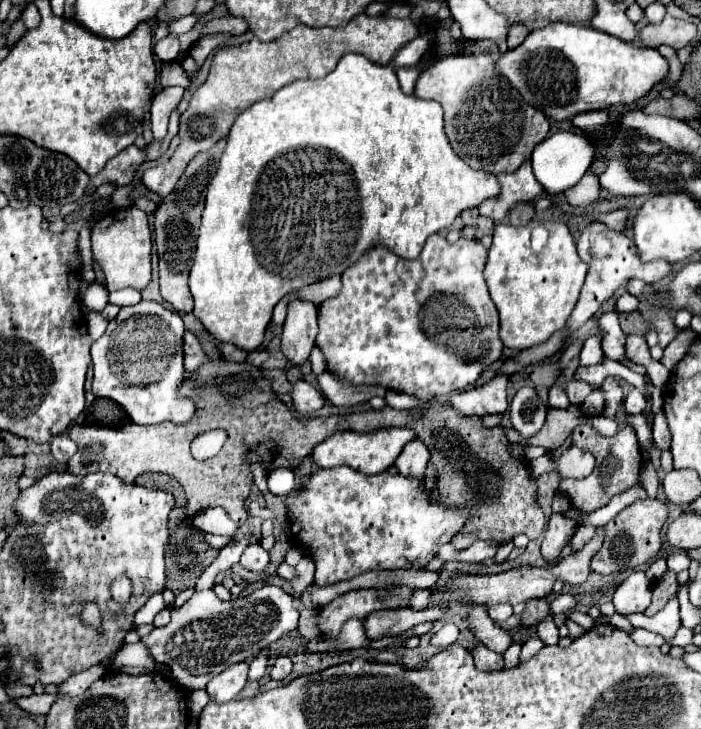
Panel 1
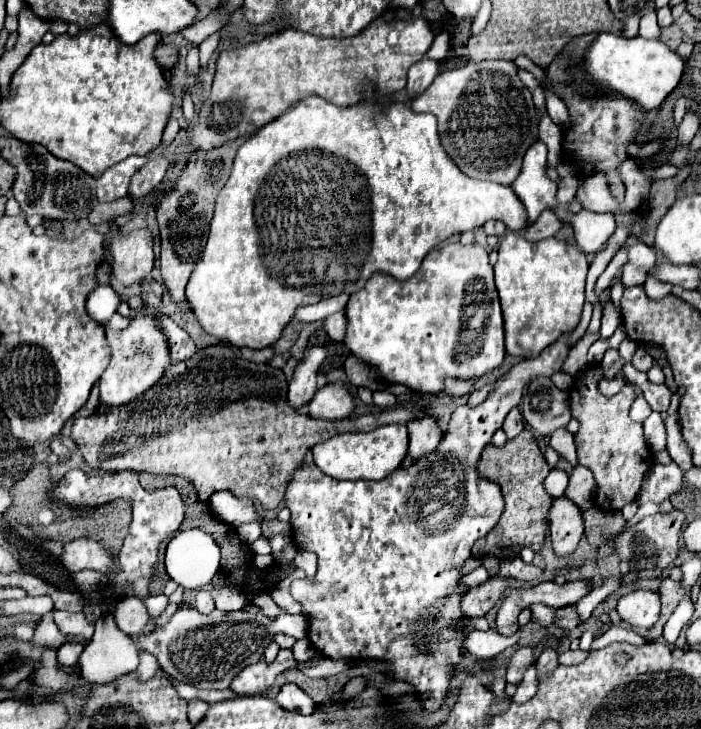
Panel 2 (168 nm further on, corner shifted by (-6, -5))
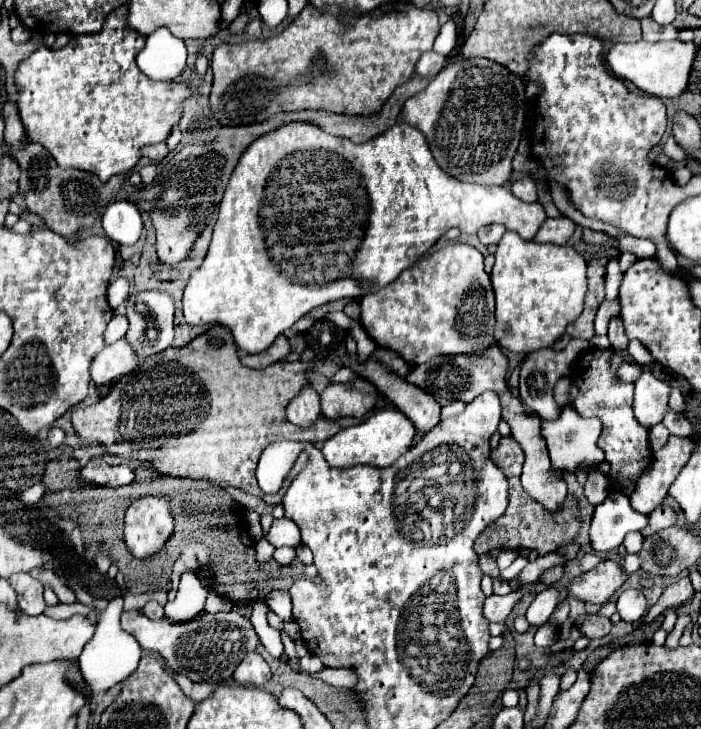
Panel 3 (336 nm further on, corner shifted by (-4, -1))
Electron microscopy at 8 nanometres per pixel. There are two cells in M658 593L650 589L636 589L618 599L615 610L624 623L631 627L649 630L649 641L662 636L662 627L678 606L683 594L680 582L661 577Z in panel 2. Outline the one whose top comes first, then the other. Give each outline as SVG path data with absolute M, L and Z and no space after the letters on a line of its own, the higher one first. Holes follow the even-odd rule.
M661 577L660 586L658 591L659 597L661 600L661 611L659 613L658 621L653 627L648 631L647 638L649 641L657 640L658 637L662 636L662 627L664 624L668 622L669 617L674 612L674 608L678 606L683 594L683 591L680 582L673 581L673 579L669 577Z
M636 589L622 595L615 610L624 623L641 630L650 630L658 621L661 600L656 591Z

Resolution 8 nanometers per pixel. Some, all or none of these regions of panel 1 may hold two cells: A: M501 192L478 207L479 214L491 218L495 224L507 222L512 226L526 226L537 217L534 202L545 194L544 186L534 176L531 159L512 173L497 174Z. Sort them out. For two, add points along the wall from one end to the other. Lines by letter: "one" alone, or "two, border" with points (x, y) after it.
A: two, border (532, 203), (518, 203), (507, 213), (507, 219)

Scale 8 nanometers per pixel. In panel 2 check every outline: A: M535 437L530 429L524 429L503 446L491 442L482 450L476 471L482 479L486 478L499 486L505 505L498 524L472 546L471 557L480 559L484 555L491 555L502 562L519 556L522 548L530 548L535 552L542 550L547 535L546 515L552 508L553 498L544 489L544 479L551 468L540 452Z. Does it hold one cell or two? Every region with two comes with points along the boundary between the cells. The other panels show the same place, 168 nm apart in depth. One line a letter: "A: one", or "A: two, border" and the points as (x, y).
A: one

